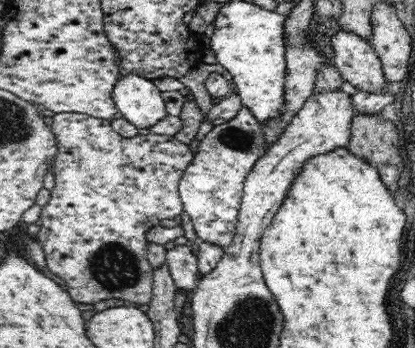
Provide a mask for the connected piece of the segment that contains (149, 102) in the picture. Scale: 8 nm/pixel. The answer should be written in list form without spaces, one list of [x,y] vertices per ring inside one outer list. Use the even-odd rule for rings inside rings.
[[[134,72],[120,75],[113,89],[116,108],[140,133],[147,132],[167,114],[160,95],[152,79]]]

